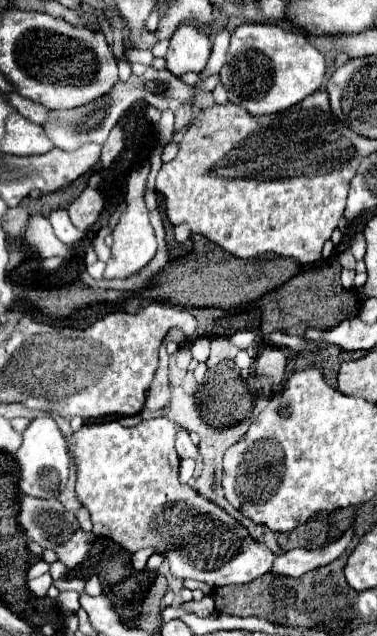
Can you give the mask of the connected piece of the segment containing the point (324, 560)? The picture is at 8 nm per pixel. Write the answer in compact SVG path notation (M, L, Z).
M350 527L340 537L330 539L330 541L326 541L324 545L320 545L316 549L296 547L292 551L286 551L286 553L280 555L280 559L276 559L272 571L278 573L278 575L300 577L300 575L304 575L308 571L330 565L332 561L336 561L346 551L346 547L352 543L354 535L356 535L356 527Z

